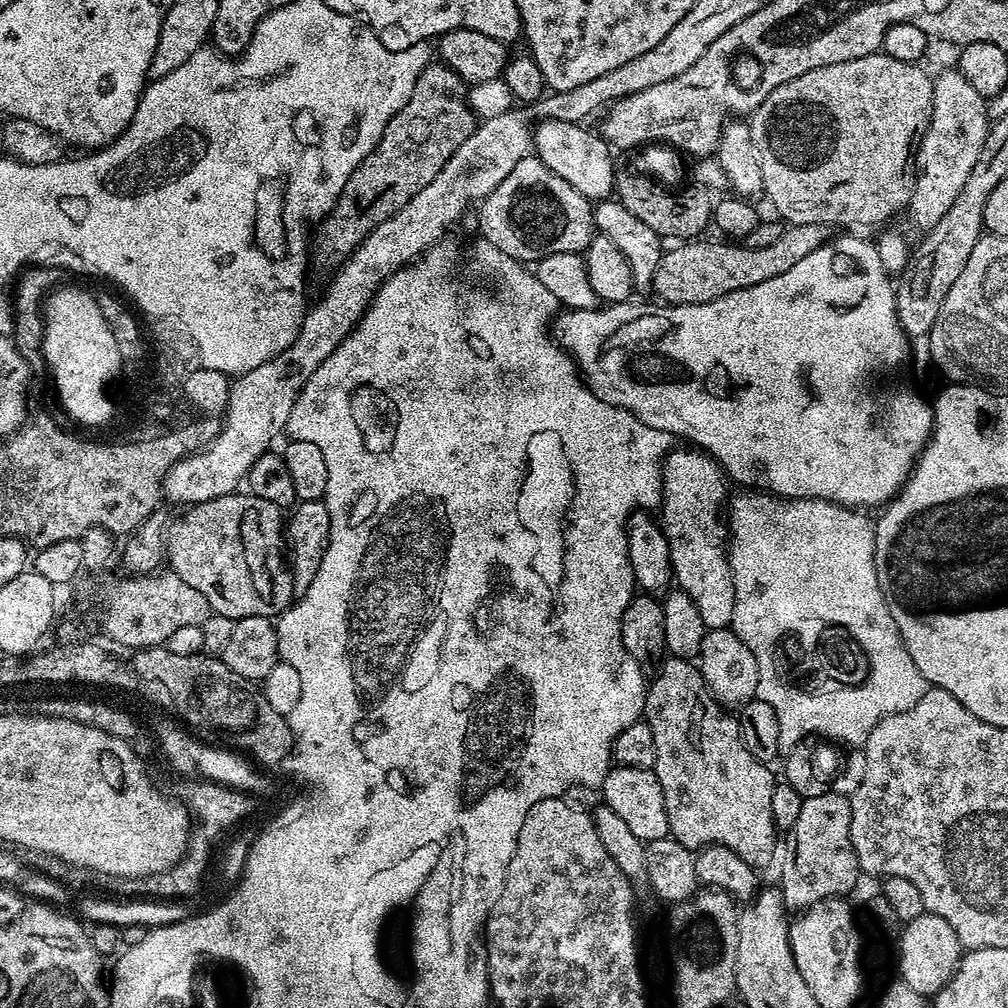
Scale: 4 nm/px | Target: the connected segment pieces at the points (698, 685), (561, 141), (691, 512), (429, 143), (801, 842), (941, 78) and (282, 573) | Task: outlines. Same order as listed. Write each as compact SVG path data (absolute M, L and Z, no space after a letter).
M673 656L665 659L659 668L660 673L653 680L651 677L644 693L643 719L647 720L650 730L654 730L654 771L662 786L672 839L693 850L705 848L707 844L721 844L734 850L738 858L753 868L763 869L763 864L770 863L776 852L778 835L774 814L770 810L777 783L772 777L772 768L750 754L740 732L739 719L715 700L706 686L704 675L693 661Z
M542 120L534 128L534 152L540 160L558 178L566 178L574 190L578 190L590 201L607 200L613 195L616 187L618 168L612 165L613 149L603 135L591 132L580 124L558 122L557 120Z
M676 446L664 457L658 520L670 546L674 584L698 606L698 614L702 614L708 630L729 627L736 605L732 567L725 545L723 548L716 537L716 523L721 523L722 509L730 496L728 487L724 469L706 452L692 446Z
M442 62L426 65L418 82L412 85L410 98L390 118L382 138L350 174L338 202L319 225L320 233L314 236L315 263L317 260L327 270L343 264L379 224L398 214L422 186L434 182L454 150L476 131L477 123L478 117L466 99L462 77Z
M829 790L817 796L805 796L802 802L802 814L798 814L798 822L787 833L788 849L784 852L784 861L780 864L779 891L789 909L807 910L813 904L833 898L844 898L848 891L862 879L860 863L854 854L854 846L850 838L850 818L852 802L847 795Z
M955 67L936 74L932 82L932 117L930 126L922 138L920 148L916 152L916 185L906 209L906 216L912 219L912 224L919 230L927 230L942 222L942 214L950 210L954 198L962 194L962 186L966 178L970 178L970 170L974 170L974 162L978 162L978 154L982 154L982 146L988 137L990 127L989 105L986 97L978 94L970 82Z
M237 490L231 492L228 496L222 498L214 498L210 502L202 502L201 504L193 504L185 507L184 512L177 518L173 524L169 523L166 528L166 564L174 574L178 574L178 578L182 578L182 582L187 582L193 590L199 590L206 598L206 602L210 602L213 613L218 616L225 616L231 620L241 620L242 618L250 618L251 616L267 616L269 618L279 617L294 600L292 591L292 569L286 563L286 520L282 515L282 509L273 502L268 502L264 498L256 497L251 494L245 494L243 491Z

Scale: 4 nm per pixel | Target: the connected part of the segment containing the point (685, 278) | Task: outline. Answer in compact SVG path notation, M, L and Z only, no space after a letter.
M794 224L785 227L782 238L770 246L757 248L749 248L744 242L721 242L719 239L705 238L677 243L669 252L667 249L661 255L652 292L660 295L659 299L665 305L714 302L714 298L722 298L722 294L746 290L746 286L758 286L758 282L767 282L770 278L778 278L778 274L786 274L786 270L802 262L802 258L814 254L814 250L827 244L830 239L828 232L830 228L827 224Z

